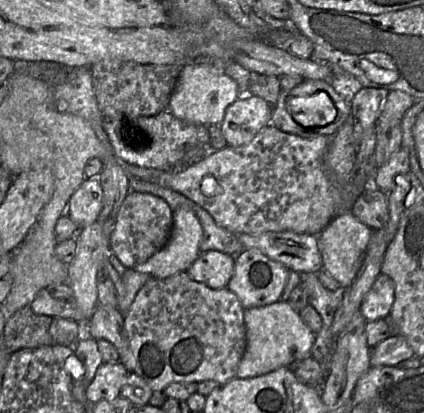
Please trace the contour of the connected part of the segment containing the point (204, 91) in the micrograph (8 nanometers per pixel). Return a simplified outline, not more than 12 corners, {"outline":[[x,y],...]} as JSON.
{"outline":[[212,61],[182,67],[169,111],[195,125],[220,125],[240,97]]}

